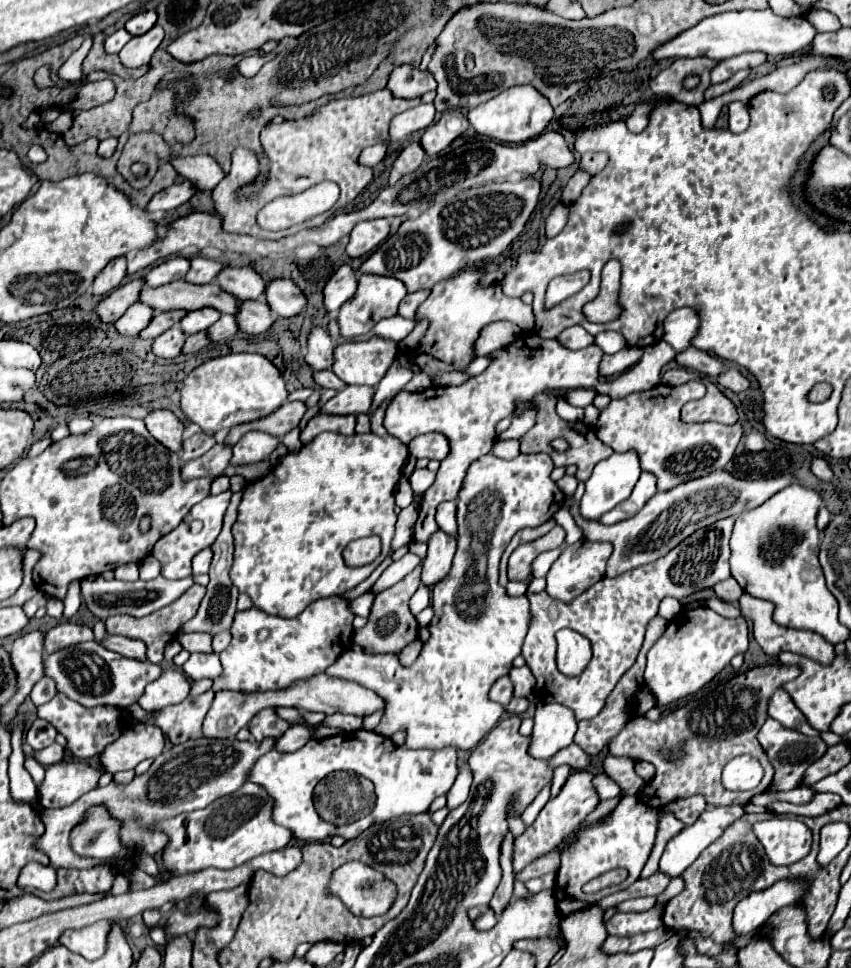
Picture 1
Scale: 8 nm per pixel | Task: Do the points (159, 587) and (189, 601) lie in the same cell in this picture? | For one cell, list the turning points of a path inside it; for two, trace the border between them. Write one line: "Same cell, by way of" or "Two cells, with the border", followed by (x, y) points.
Two cells, with the border (113, 616), (126, 615), (136, 617), (137, 619), (148, 616), (152, 612), (168, 607), (168, 604), (172, 604), (174, 600), (180, 598), (195, 583)

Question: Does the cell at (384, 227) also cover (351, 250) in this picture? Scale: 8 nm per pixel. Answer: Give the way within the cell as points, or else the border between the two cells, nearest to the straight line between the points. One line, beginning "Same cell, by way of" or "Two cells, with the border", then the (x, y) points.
Same cell, by way of (375, 240), (359, 240)

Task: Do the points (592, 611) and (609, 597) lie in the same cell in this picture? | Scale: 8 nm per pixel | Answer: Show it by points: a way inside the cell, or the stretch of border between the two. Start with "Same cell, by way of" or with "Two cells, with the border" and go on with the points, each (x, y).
Same cell, by way of (599, 603)

